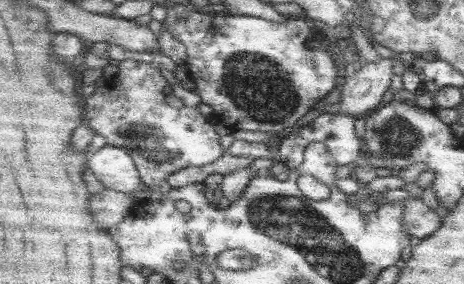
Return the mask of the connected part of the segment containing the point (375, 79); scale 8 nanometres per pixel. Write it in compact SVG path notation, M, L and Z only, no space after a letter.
M382 58L380 62L364 64L360 72L348 78L342 92L342 112L350 116L368 116L370 112L384 106L382 98L390 90L392 78L396 76L396 64L396 58Z

